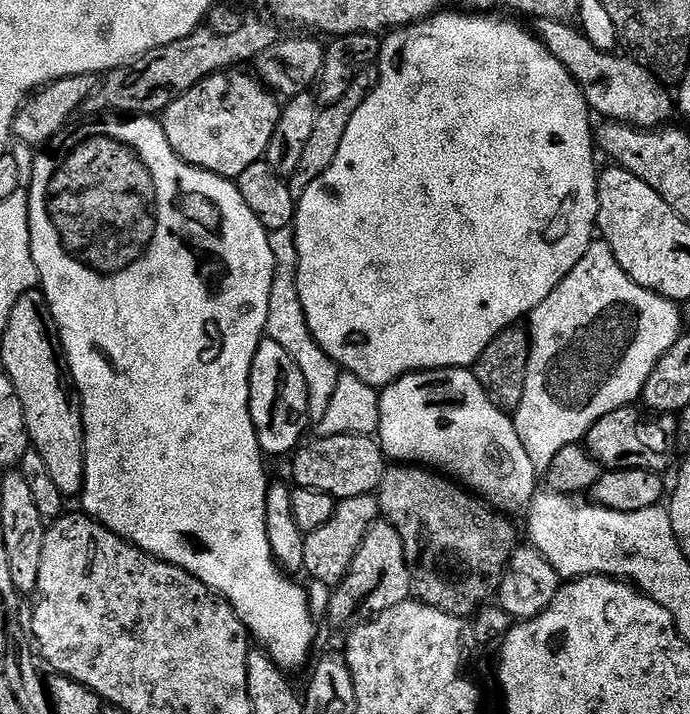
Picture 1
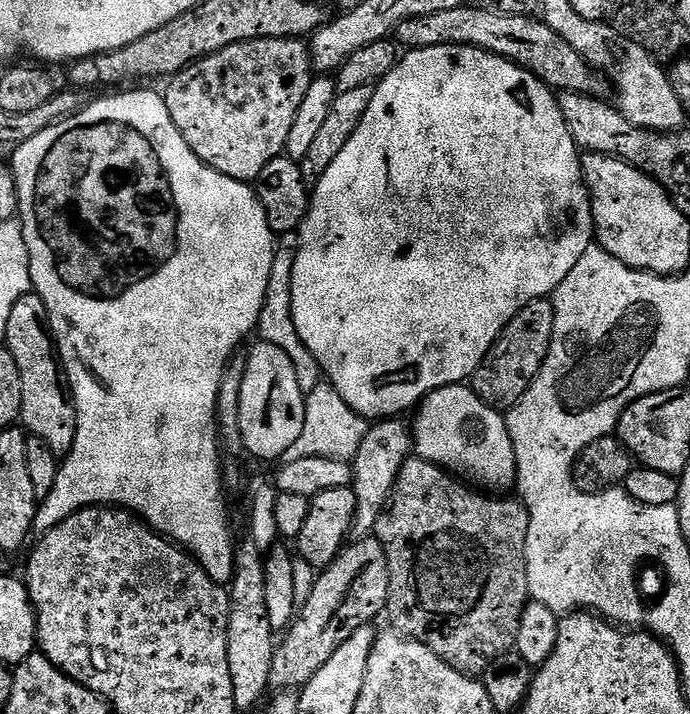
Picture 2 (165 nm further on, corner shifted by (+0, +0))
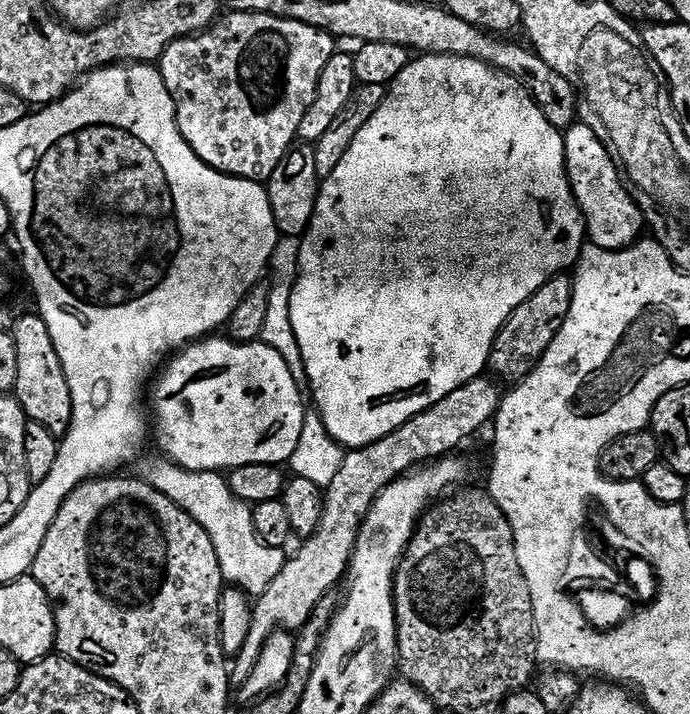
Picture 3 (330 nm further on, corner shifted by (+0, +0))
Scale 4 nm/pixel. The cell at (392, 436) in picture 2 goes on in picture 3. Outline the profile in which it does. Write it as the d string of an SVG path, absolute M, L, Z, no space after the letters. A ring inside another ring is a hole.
M487 375L474 378L466 382L466 386L458 386L454 394L446 394L442 402L434 402L434 406L422 410L422 414L414 414L414 418L398 426L394 434L386 434L386 438L378 438L378 442L370 442L370 446L345 451L334 482L323 489L324 513L322 522L318 522L318 530L301 543L298 554L285 559L282 571L274 582L270 582L266 594L255 597L246 646L242 646L230 664L233 685L239 686L250 678L250 674L254 674L254 662L258 662L258 654L262 654L266 638L281 630L299 633L314 614L318 602L330 595L339 580L341 583L347 577L348 563L352 561L362 522L366 514L370 514L378 494L382 494L382 490L386 490L386 486L393 484L399 476L407 476L433 460L453 455L463 440L470 439L475 432L493 423L502 399L499 387L501 385Z

